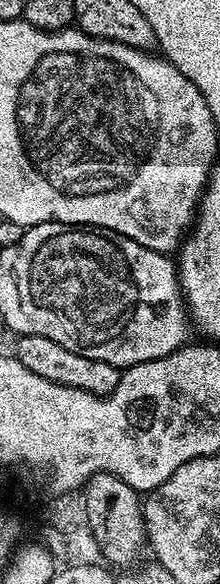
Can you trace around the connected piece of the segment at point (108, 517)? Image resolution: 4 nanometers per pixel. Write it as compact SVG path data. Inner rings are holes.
M98 472L97 476L99 484L94 484L92 480L88 480L84 485L84 515L95 526L97 536L102 539L103 548L112 552L110 555L112 565L134 565L136 563L134 560L139 556L139 544L143 546L148 543L146 522L143 517L144 501L141 499L140 493L129 487L127 483L121 482L115 475L108 472Z

